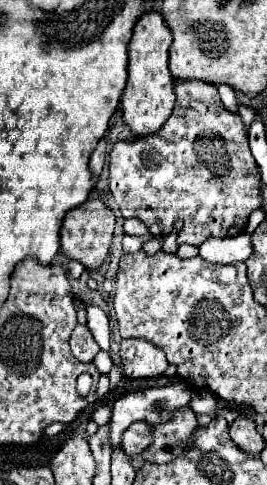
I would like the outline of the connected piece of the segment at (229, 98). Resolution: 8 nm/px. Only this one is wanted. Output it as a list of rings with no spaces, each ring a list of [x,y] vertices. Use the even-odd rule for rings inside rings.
[[[218,85],[218,93],[220,93],[220,99],[222,99],[224,107],[232,113],[238,113],[238,99],[236,99],[234,91],[230,91],[228,85]]]

